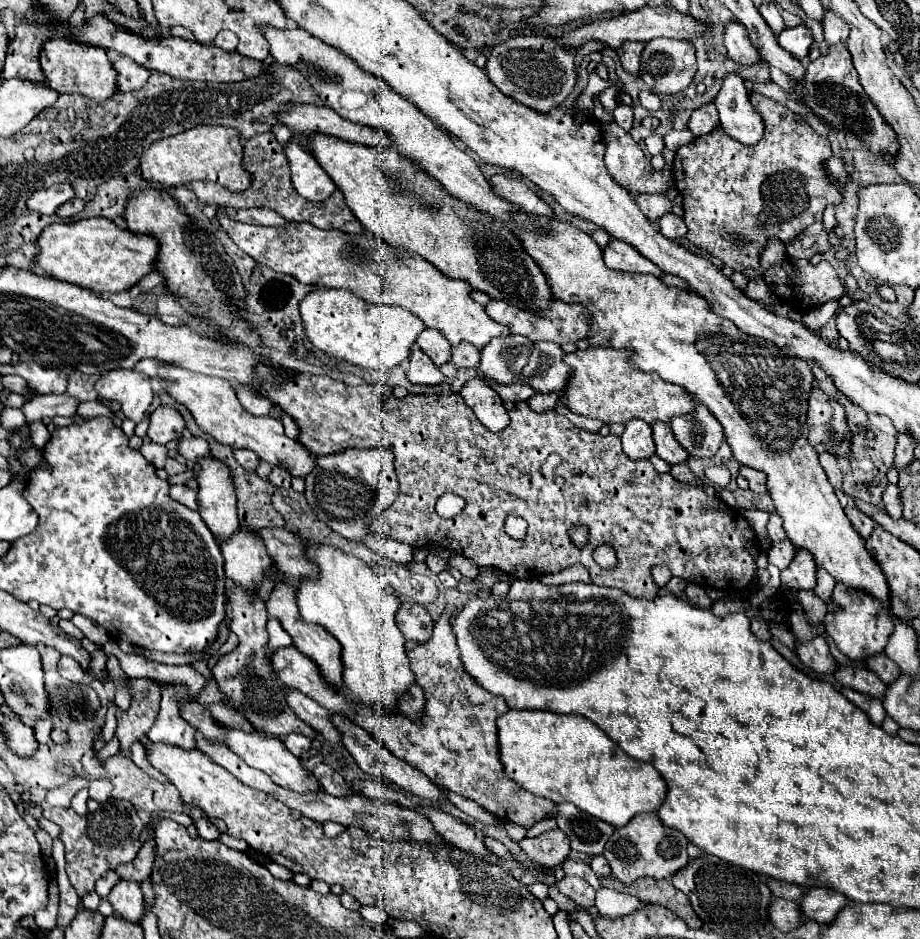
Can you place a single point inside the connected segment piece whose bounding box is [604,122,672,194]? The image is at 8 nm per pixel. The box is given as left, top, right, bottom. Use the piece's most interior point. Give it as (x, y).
(625, 160)

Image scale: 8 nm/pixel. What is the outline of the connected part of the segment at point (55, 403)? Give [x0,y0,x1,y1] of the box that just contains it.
[22,394,80,422]

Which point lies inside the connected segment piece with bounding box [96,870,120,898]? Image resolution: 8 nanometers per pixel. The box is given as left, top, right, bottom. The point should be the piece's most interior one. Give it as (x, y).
(103, 885)

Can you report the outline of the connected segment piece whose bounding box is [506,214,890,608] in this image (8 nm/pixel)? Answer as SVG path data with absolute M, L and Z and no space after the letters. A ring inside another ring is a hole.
M524 214L516 216L506 226L520 238L526 252L538 262L538 266L548 278L552 292L564 302L582 302L592 312L588 344L632 348L634 356L630 362L636 368L644 372L658 372L660 378L686 388L698 402L706 404L708 410L724 426L724 434L734 452L734 458L742 466L766 472L766 484L774 500L776 512L784 520L788 540L796 548L806 548L808 552L812 552L816 564L828 570L836 580L840 580L848 588L870 592L888 608L890 590L884 572L864 548L864 538L854 530L854 526L846 518L834 494L834 488L818 462L818 452L808 444L806 412L814 382L810 364L796 356L788 356L772 342L758 340L740 332L734 324L730 324L730 320L722 320L718 314L714 314L710 302L704 296L696 296L696 292L690 294L690 290L666 286L660 278L650 274L638 276L606 268L602 260L602 248L590 238L590 234L582 232L570 222ZM528 222L540 224L542 228L550 228L552 234L530 234L518 226Z

